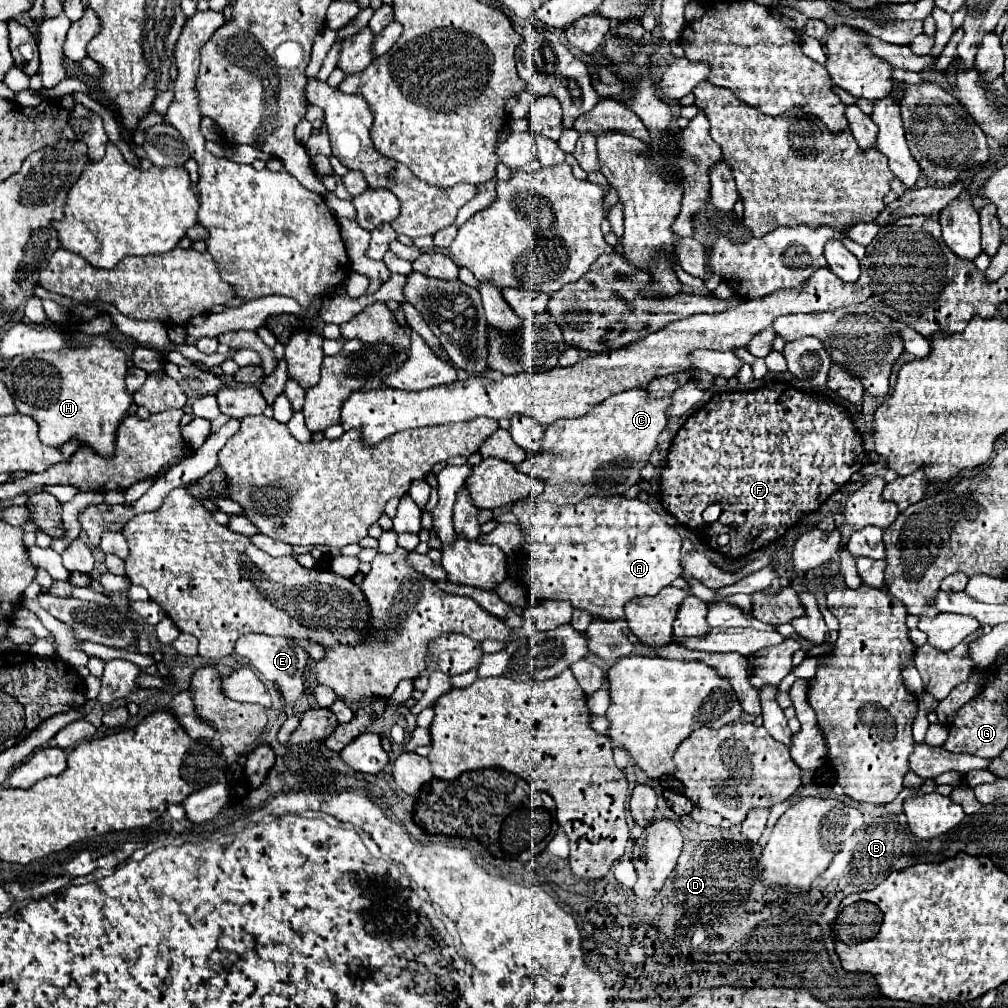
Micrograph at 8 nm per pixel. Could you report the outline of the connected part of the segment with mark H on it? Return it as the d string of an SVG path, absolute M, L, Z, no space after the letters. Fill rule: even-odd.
M74 332L74 336L78 336L78 348L44 352L42 362L10 360L4 368L4 384L14 398L16 410L38 422L42 444L60 448L70 440L78 440L80 446L94 448L96 454L112 458L118 426L132 404L132 396L124 384L128 370L126 354L106 336L86 336L78 332Z

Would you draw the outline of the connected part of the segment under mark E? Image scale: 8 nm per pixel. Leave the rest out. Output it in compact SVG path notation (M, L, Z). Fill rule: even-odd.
M250 634L250 636L242 636L238 640L236 654L246 656L250 660L250 664L262 674L262 678L274 684L274 688L278 690L278 694L284 702L296 702L304 694L302 674L310 662L310 658L296 640L286 640L282 636L270 638L270 636L262 636L262 634Z

